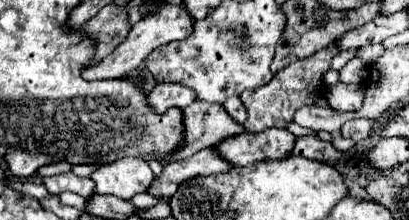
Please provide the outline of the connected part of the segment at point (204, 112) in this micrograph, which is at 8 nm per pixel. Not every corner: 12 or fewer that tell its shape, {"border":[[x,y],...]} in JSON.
{"border":[[200,99],[184,109],[184,143],[186,159],[244,131],[224,105]]}

